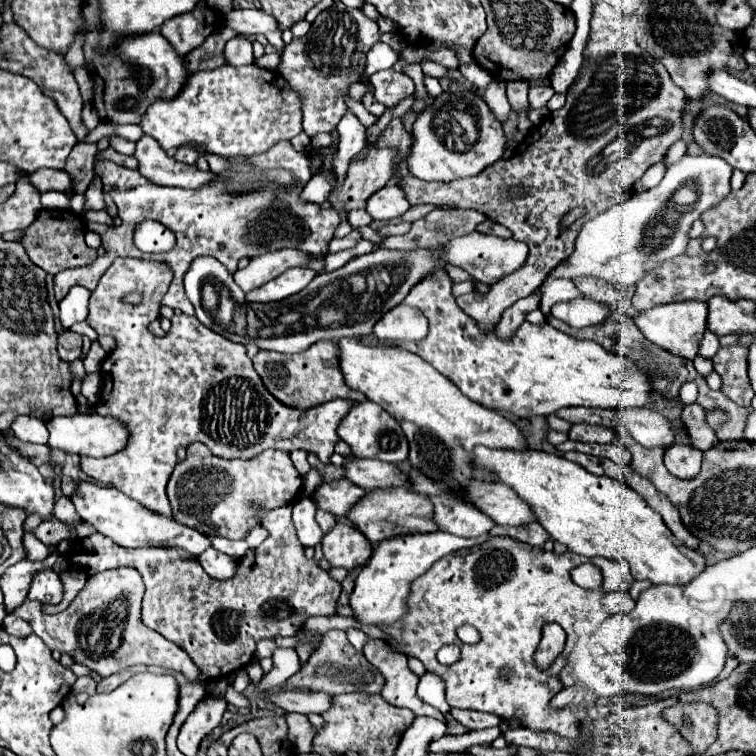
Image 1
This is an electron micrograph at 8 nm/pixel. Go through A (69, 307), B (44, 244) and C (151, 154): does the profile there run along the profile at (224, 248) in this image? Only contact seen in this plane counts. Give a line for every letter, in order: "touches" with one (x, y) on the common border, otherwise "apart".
A: touches (73, 287)
B: touches (75, 267)
C: touches (171, 186)

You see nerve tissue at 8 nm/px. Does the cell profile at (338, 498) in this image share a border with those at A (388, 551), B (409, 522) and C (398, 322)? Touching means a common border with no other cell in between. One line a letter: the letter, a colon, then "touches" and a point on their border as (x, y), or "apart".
A: apart
B: touches (355, 503)
C: apart

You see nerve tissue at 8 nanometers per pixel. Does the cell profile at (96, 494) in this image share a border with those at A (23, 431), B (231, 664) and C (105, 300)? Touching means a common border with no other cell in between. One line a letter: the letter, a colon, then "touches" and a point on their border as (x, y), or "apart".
A: apart
B: touches (123, 545)
C: touches (132, 498)

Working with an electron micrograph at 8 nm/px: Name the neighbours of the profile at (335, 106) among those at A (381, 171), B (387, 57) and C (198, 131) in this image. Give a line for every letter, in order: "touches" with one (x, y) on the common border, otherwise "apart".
A: apart
B: touches (368, 52)
C: touches (299, 96)

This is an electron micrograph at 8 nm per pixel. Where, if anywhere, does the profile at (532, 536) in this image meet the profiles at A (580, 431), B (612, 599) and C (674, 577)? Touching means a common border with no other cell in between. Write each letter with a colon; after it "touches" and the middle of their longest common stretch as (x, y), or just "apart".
A: apart
B: apart
C: touches (545, 529)

